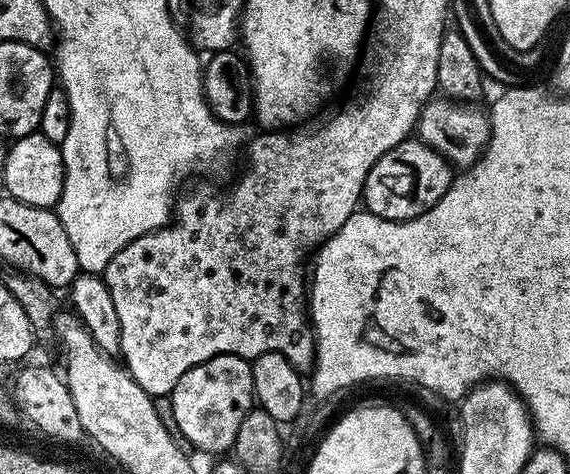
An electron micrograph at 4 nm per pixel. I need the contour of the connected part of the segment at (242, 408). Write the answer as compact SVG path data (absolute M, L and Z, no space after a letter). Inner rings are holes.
M216 356L183 374L173 388L173 420L177 423L176 431L186 436L201 452L225 452L232 449L235 438L239 434L239 426L243 426L243 418L247 418L249 409L254 407L253 365L242 356Z

